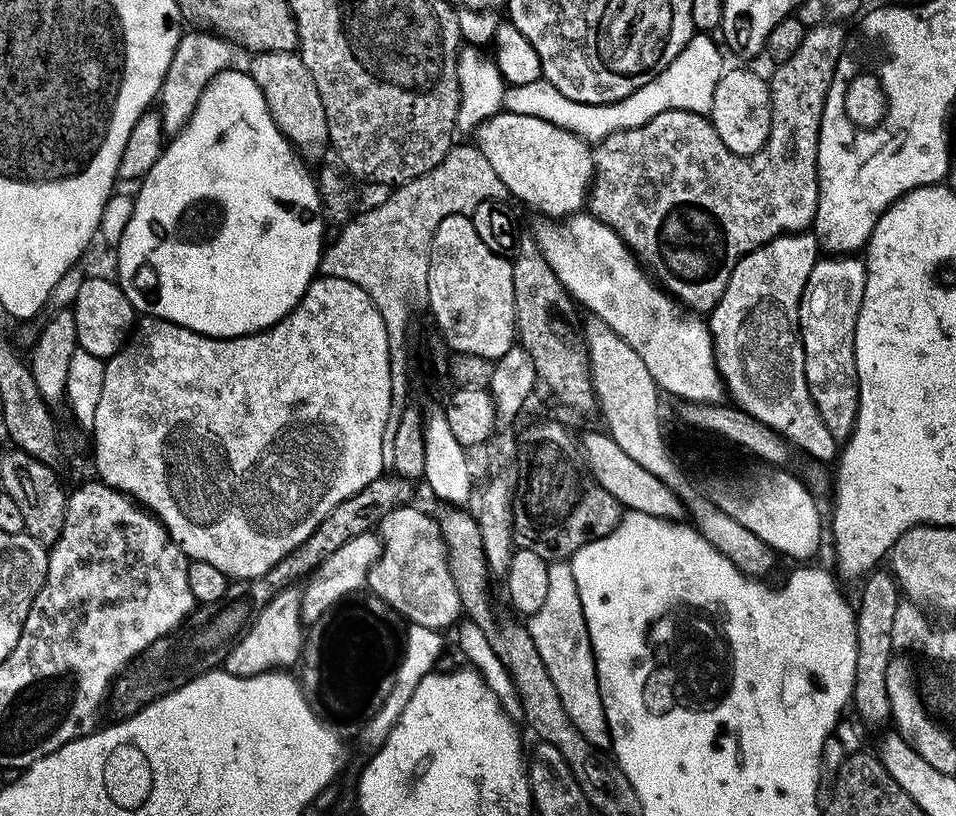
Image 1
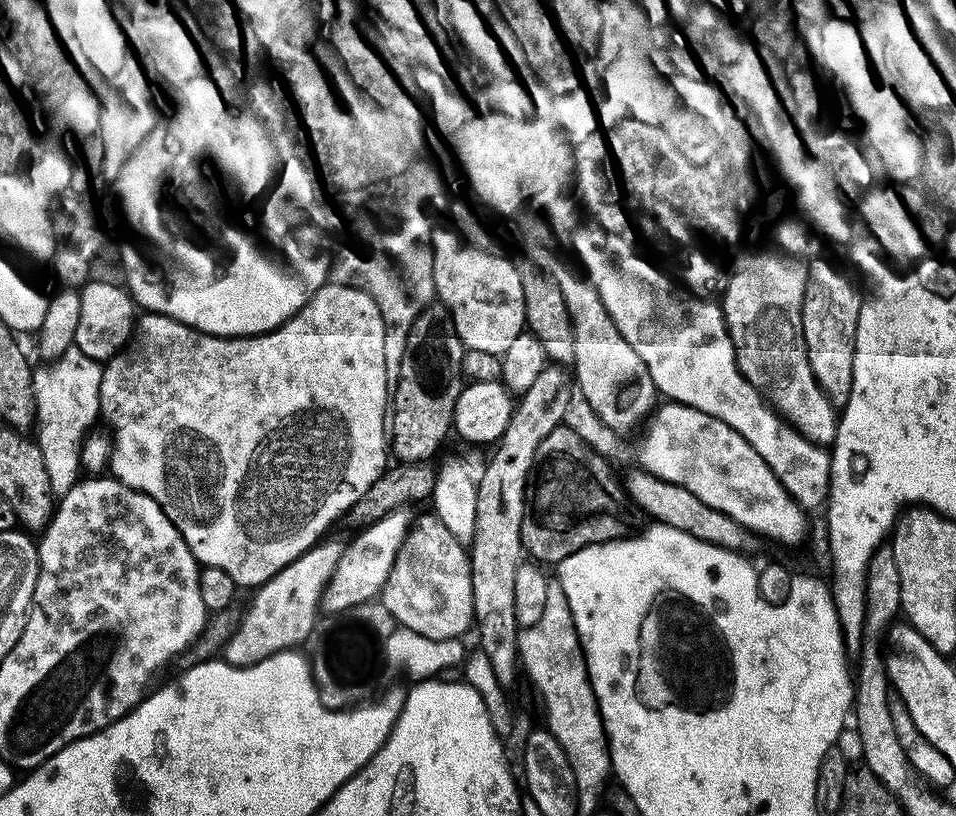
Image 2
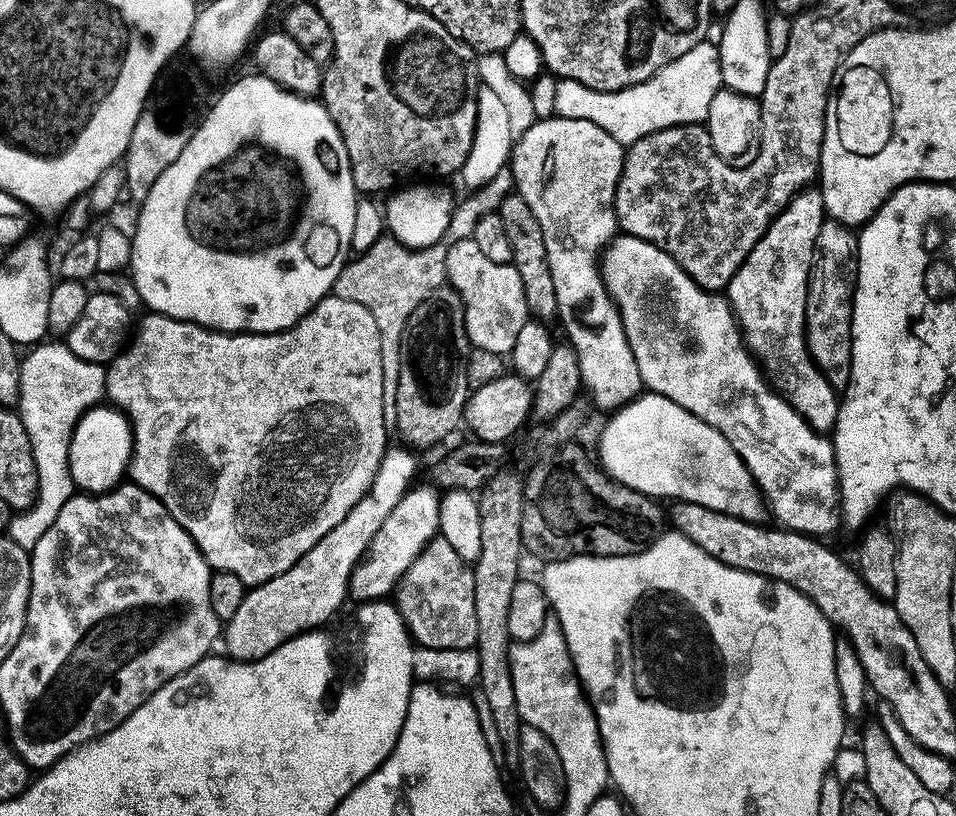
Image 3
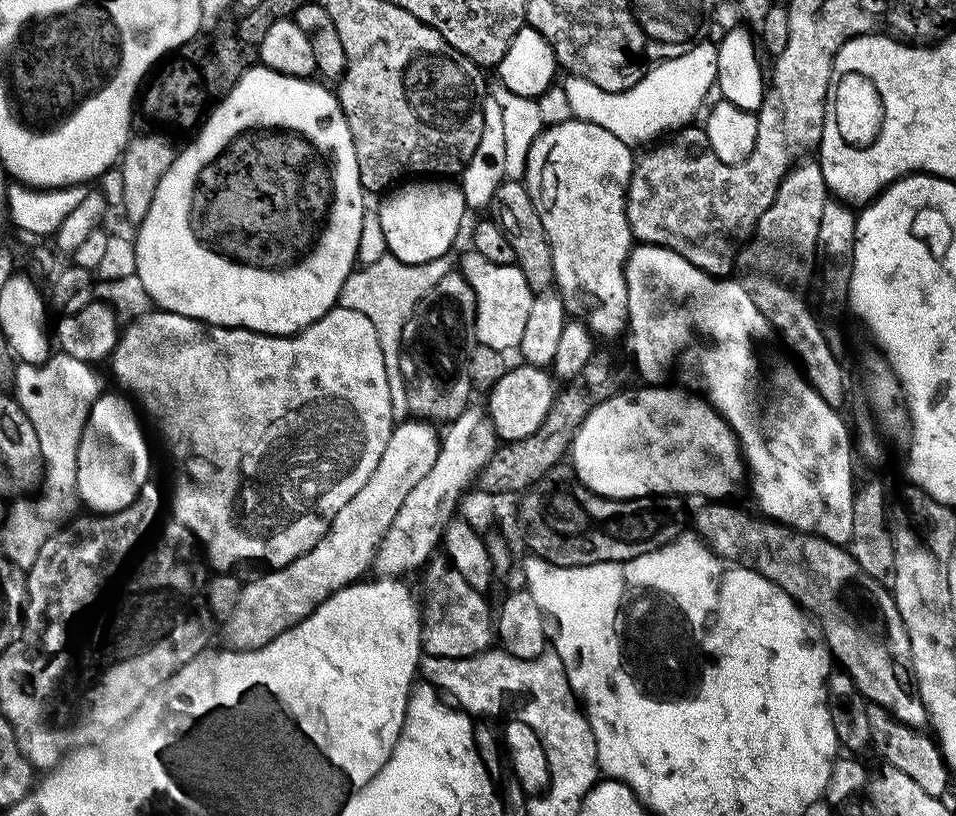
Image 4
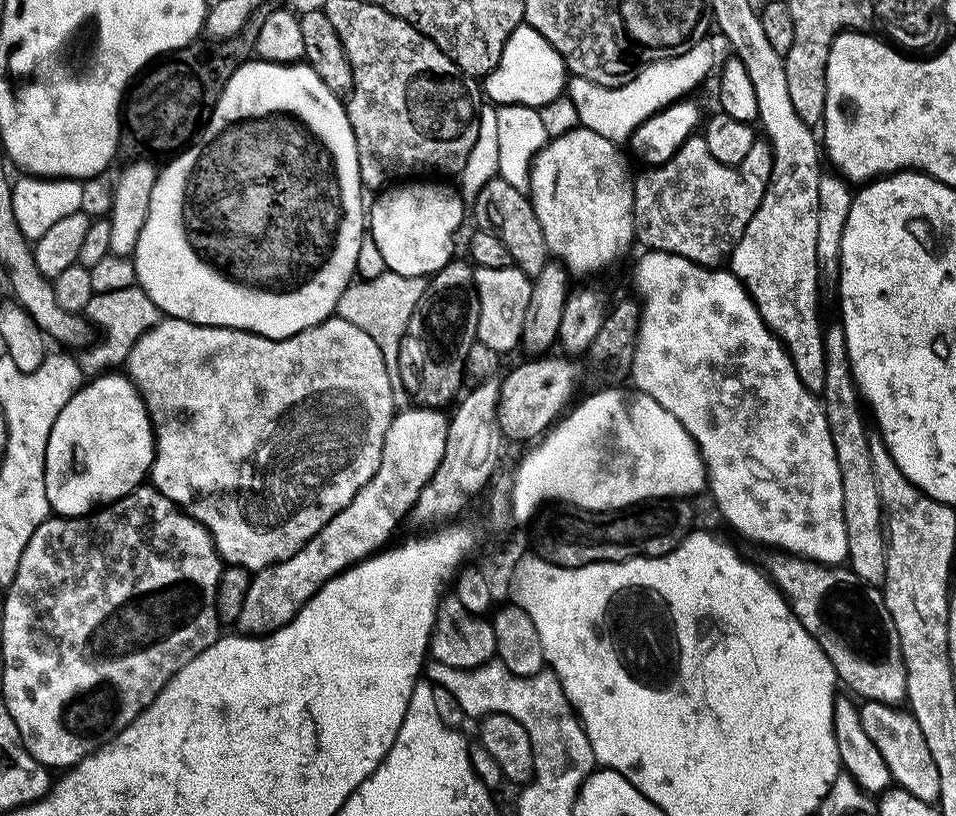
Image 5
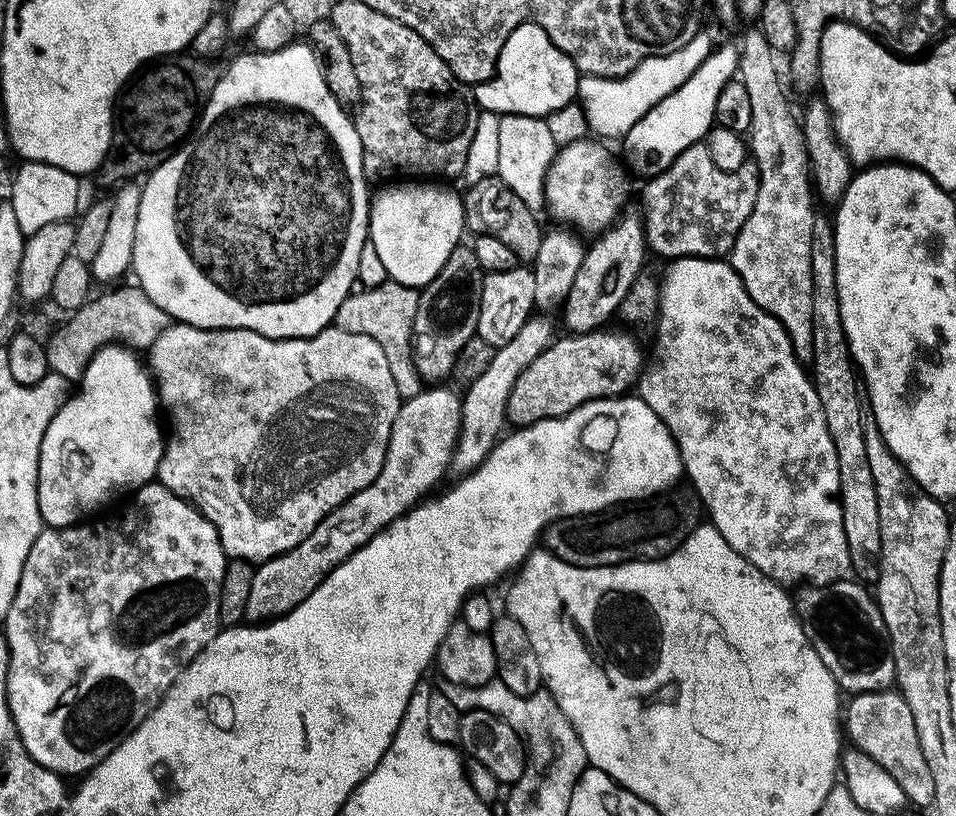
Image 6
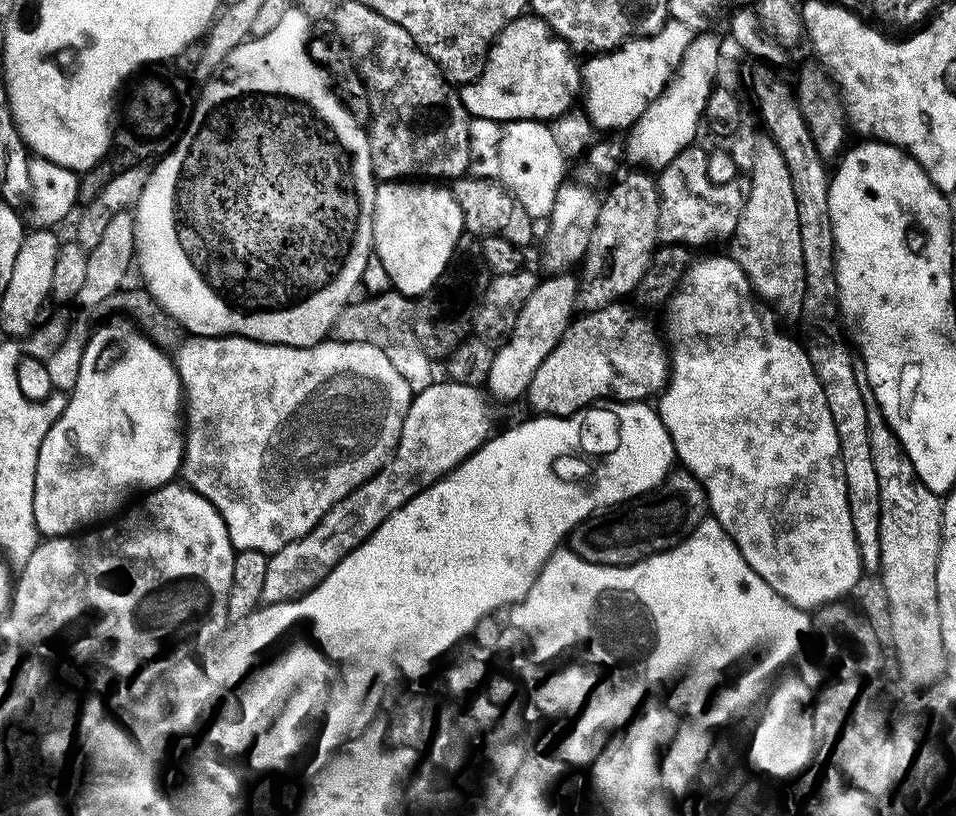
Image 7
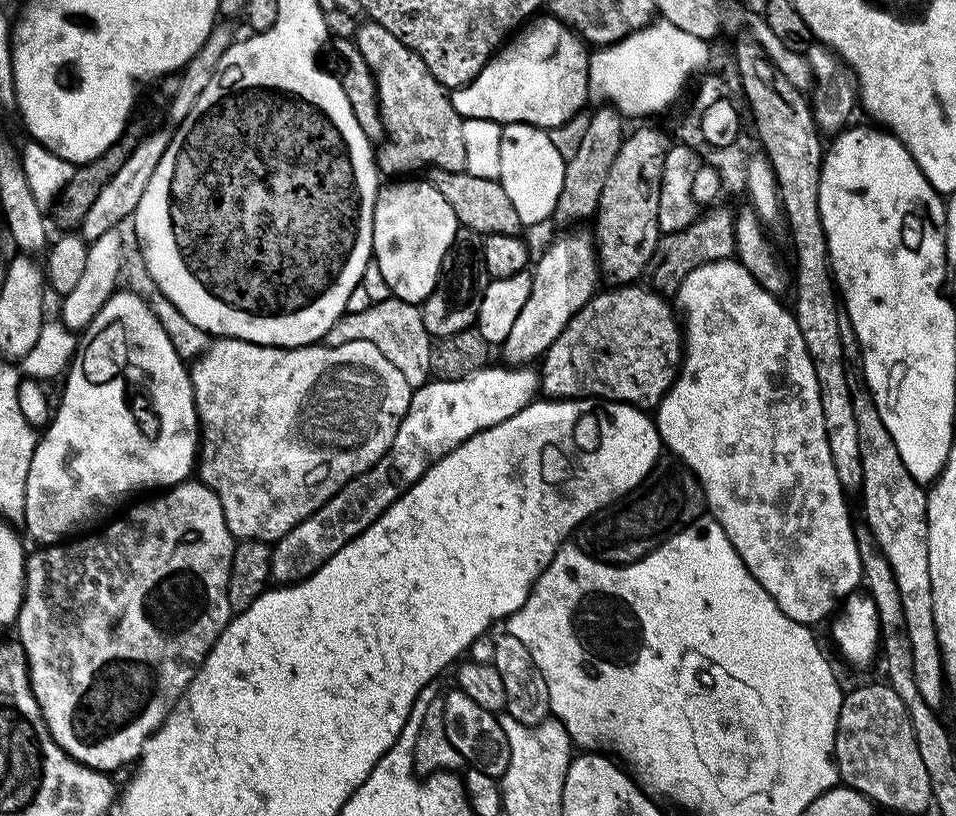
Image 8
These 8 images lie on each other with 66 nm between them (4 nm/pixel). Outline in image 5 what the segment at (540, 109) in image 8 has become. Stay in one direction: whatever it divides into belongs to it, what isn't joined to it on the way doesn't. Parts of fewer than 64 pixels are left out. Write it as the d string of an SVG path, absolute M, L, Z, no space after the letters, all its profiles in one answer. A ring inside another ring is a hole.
M527 22L520 24L510 34L498 66L483 77L482 92L485 97L488 95L493 100L489 101L496 106L517 104L540 109L543 104L554 102L554 98L565 95L565 57L557 45L551 44L545 38L543 32L531 28Z

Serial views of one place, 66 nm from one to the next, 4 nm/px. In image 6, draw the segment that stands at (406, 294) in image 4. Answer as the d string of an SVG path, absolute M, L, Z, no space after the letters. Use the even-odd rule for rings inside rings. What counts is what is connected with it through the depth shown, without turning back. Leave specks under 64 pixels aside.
M372 292L369 296L349 295L347 300L336 311L335 323L341 328L354 332L360 332L364 336L374 338L382 346L386 354L386 362L390 362L390 374L394 374L394 382L398 386L398 394L401 401L414 398L422 391L422 381L416 372L416 360L412 356L414 352L414 312L410 307L395 308L392 305L392 296L384 292L379 296ZM413 332L413 336L412 336Z

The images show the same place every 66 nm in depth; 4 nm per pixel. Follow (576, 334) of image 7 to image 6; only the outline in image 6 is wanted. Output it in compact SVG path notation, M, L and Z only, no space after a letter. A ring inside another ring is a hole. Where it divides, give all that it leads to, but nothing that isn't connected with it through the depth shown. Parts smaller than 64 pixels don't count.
M608 330L564 334L561 340L553 339L548 349L518 374L518 382L508 391L507 419L516 426L537 424L539 420L564 416L592 400L625 395L631 389L628 387L641 379L644 356L626 333L604 331Z

